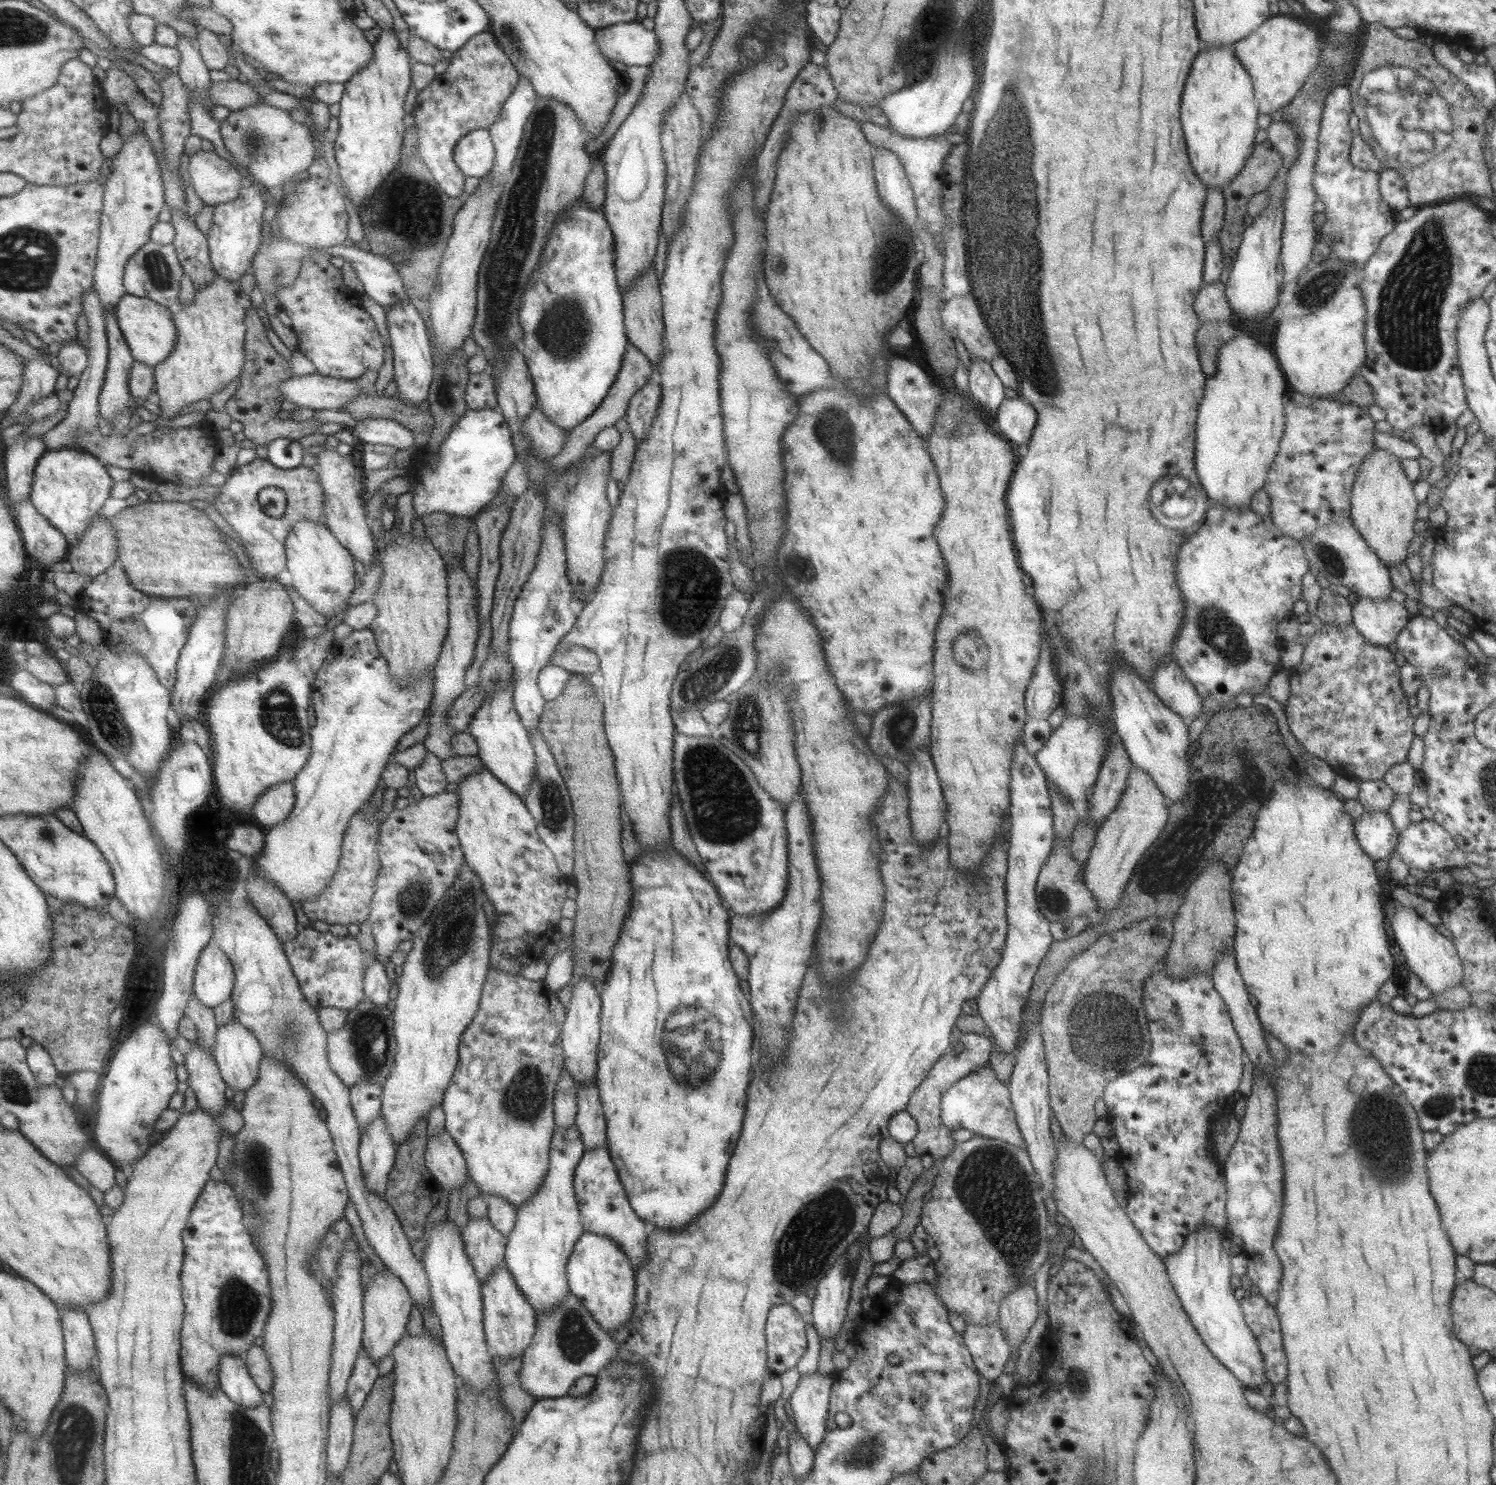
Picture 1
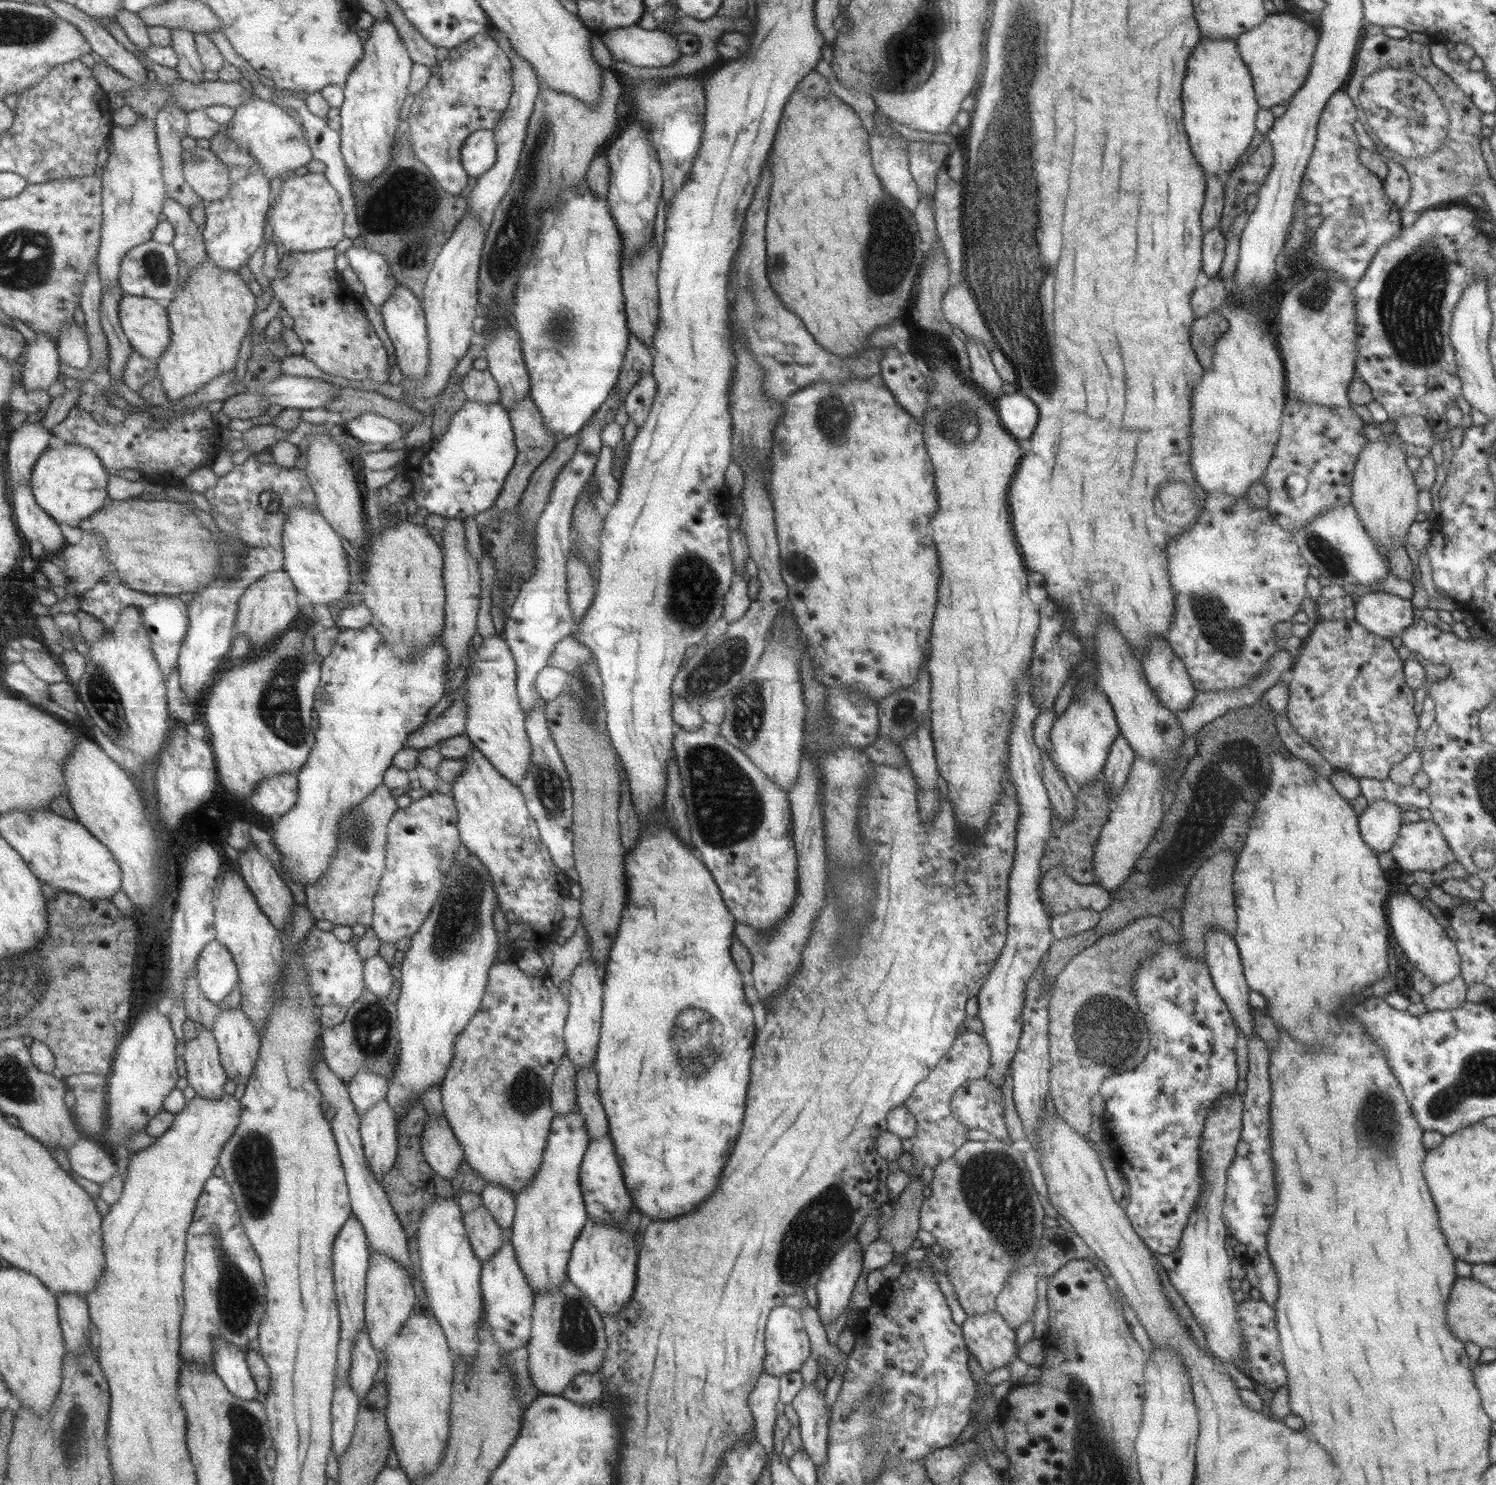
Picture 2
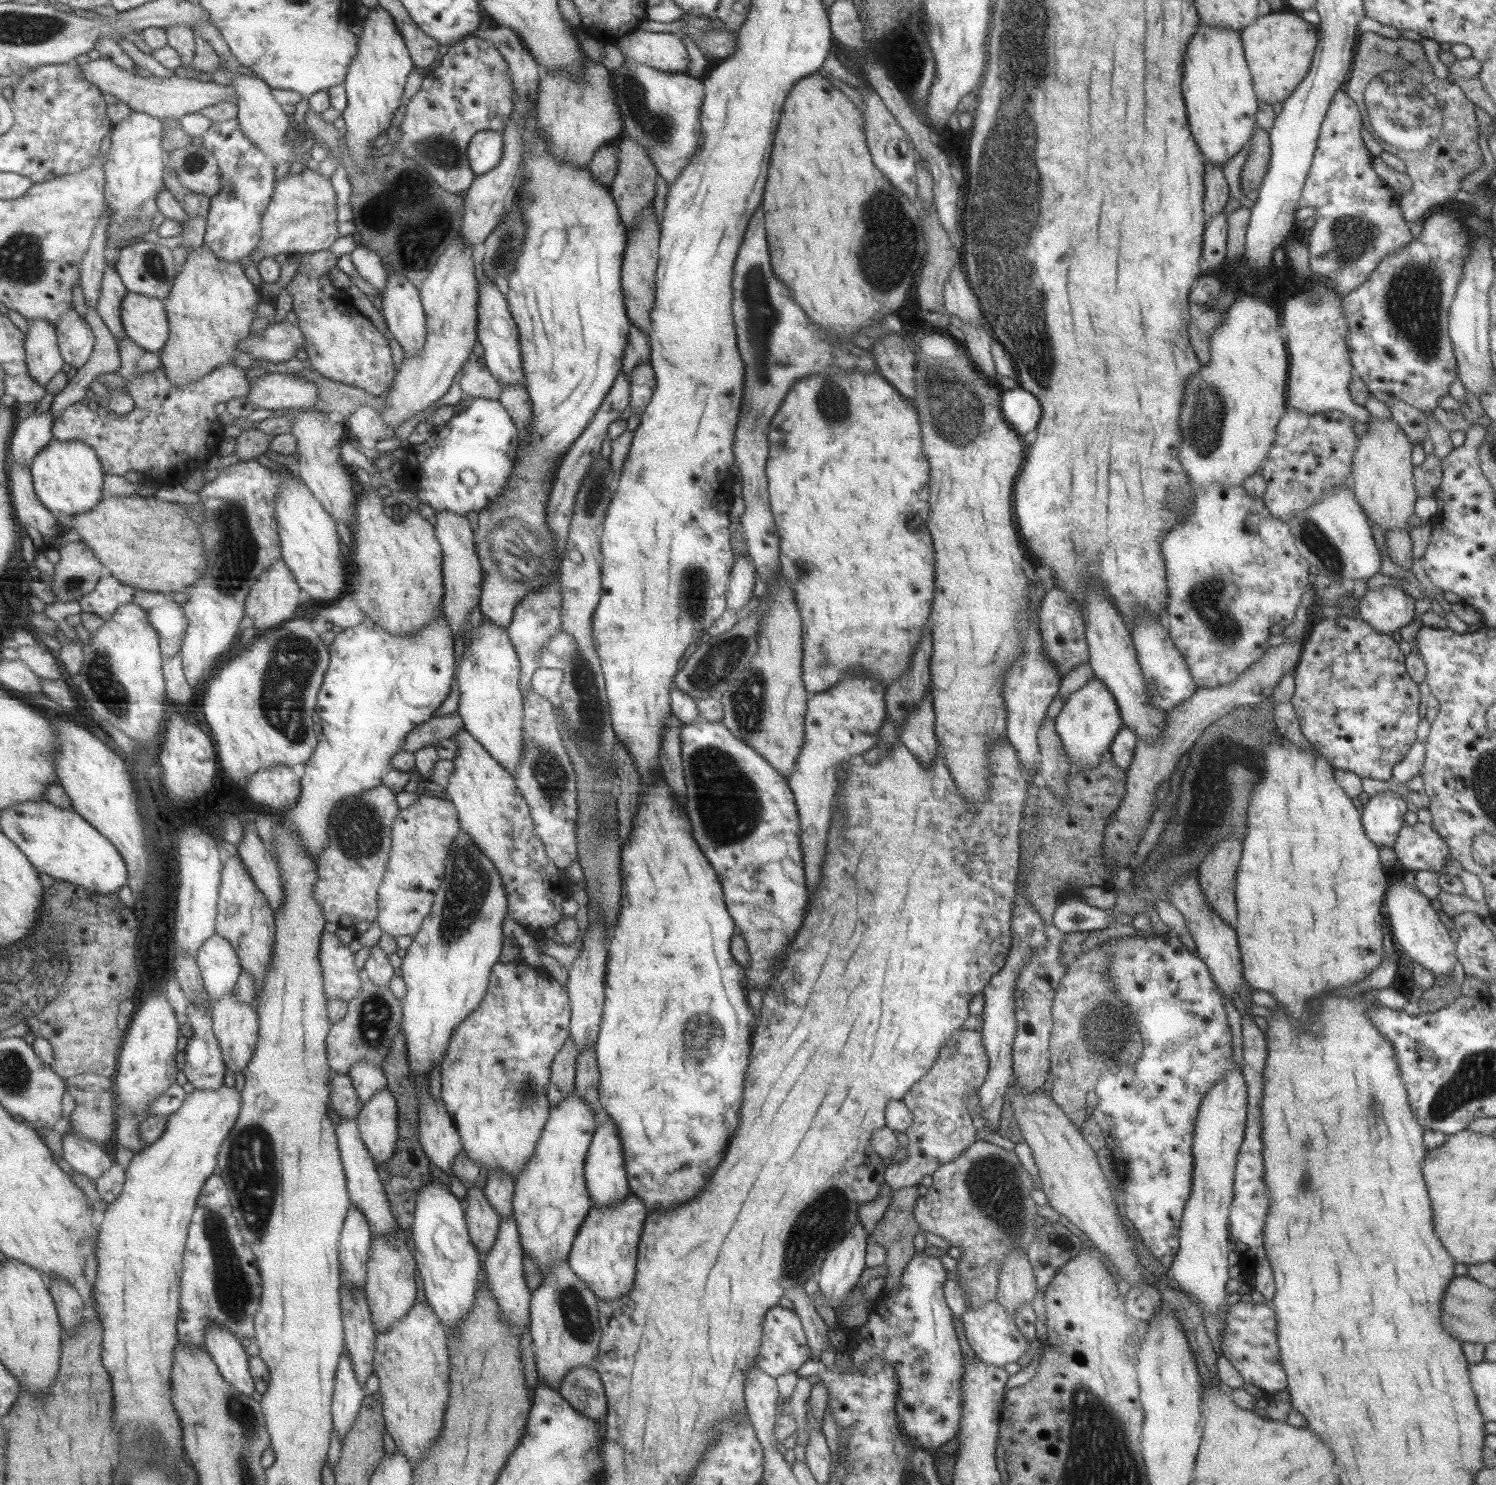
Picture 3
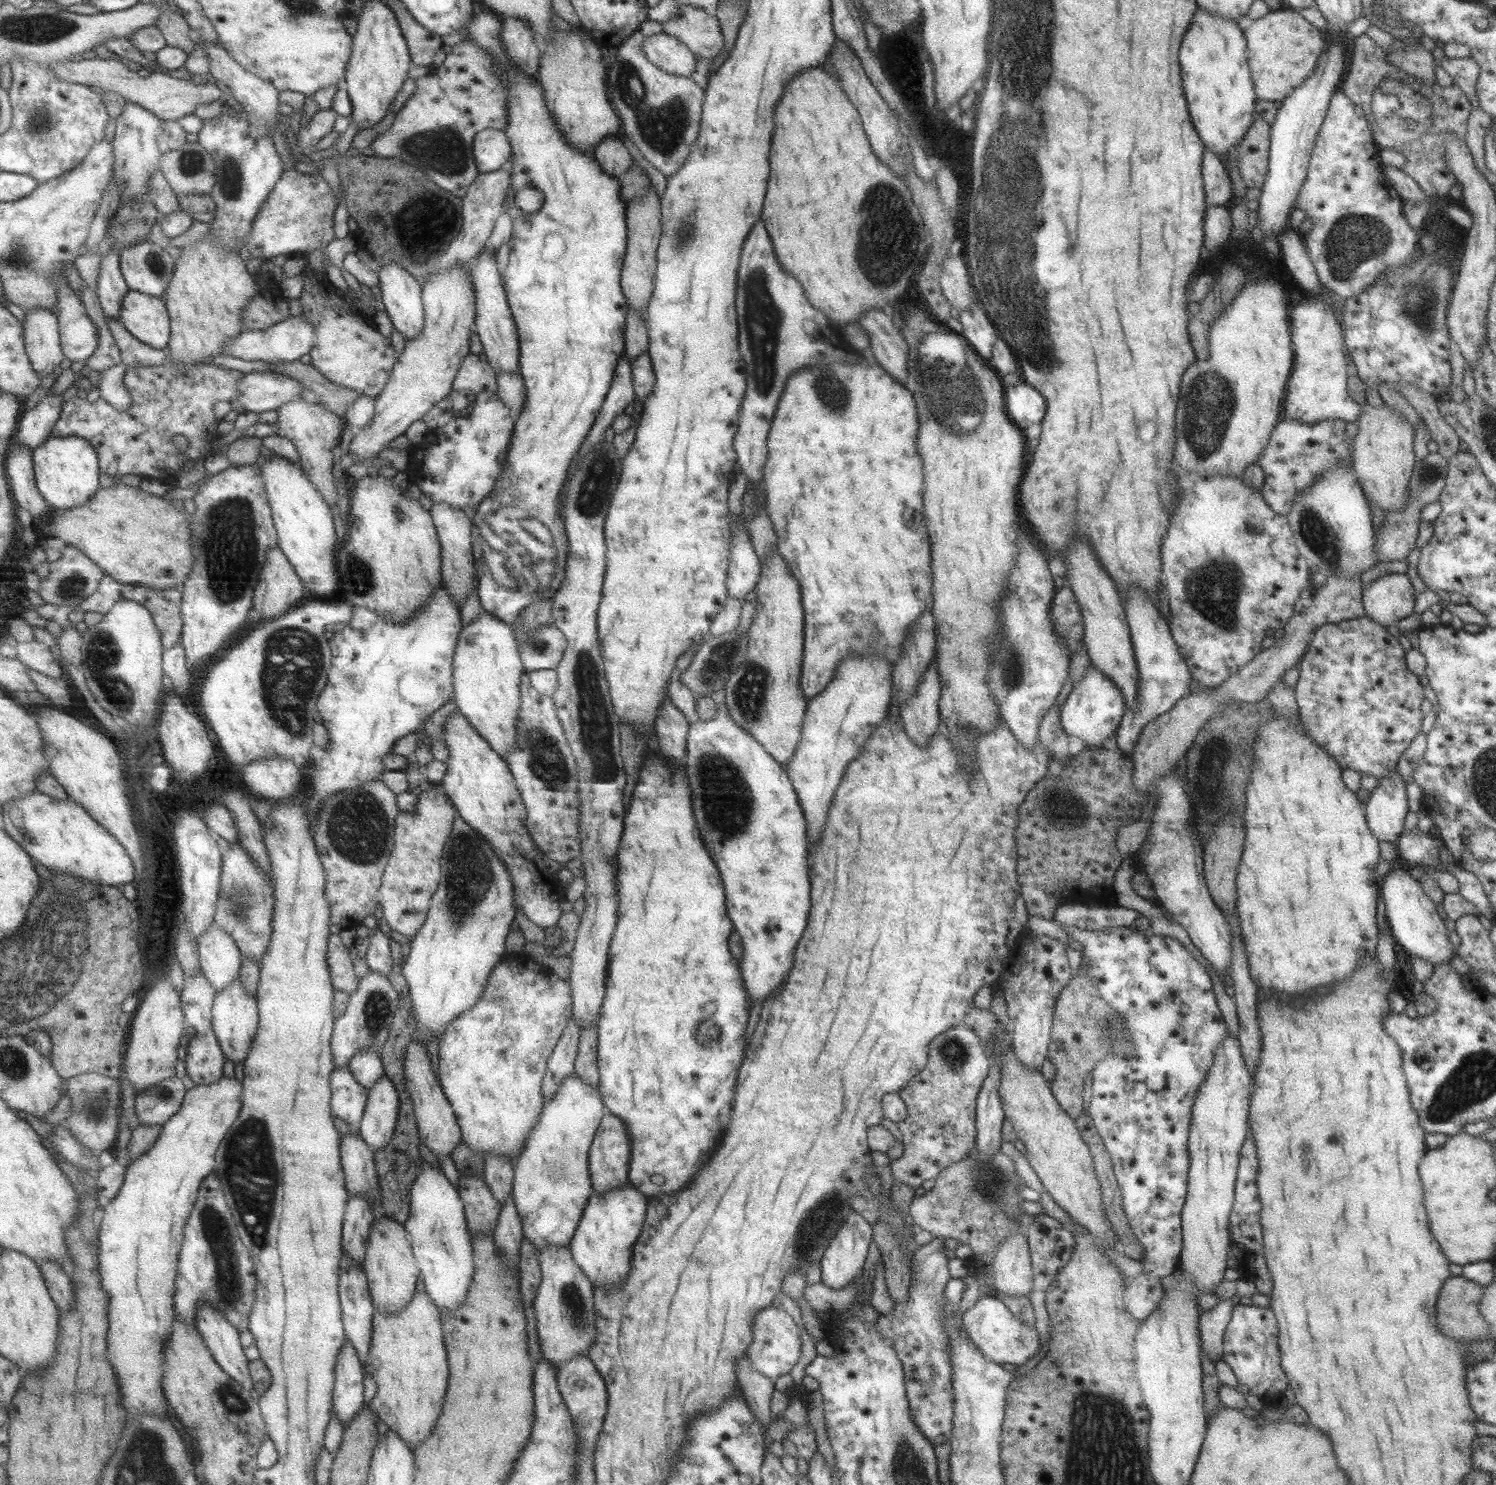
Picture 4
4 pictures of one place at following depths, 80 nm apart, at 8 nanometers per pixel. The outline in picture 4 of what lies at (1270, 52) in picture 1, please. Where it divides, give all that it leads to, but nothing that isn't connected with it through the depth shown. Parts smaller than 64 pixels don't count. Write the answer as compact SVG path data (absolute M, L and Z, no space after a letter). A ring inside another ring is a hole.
M1291 8L1271 10L1265 16L1252 20L1251 25L1243 30L1243 36L1256 98L1271 102L1282 101L1313 72L1327 44L1323 29L1312 26Z

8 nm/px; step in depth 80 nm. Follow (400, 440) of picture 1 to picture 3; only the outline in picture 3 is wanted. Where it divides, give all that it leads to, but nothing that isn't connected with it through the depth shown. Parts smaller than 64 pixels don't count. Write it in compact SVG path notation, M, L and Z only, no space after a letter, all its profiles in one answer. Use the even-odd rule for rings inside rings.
M361 406L348 416L344 422L346 435L353 438L353 442L377 443L381 440L393 438L396 433L387 430L381 415L369 406Z

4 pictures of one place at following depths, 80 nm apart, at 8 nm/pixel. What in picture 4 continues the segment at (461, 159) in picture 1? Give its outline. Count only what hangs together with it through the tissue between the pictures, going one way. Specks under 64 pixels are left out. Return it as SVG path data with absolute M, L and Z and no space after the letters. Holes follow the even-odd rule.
M487 128L475 134L472 155L479 173L490 173L507 162L511 156L507 136L501 130Z

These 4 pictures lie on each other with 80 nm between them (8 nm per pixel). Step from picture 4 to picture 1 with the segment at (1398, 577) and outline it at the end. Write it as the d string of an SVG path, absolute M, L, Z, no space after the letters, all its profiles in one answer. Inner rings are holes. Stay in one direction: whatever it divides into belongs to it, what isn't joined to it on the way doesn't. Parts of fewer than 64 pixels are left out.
M1357 598L1352 605L1352 625L1363 640L1375 646L1386 646L1394 642L1410 617L1402 603L1391 598Z

